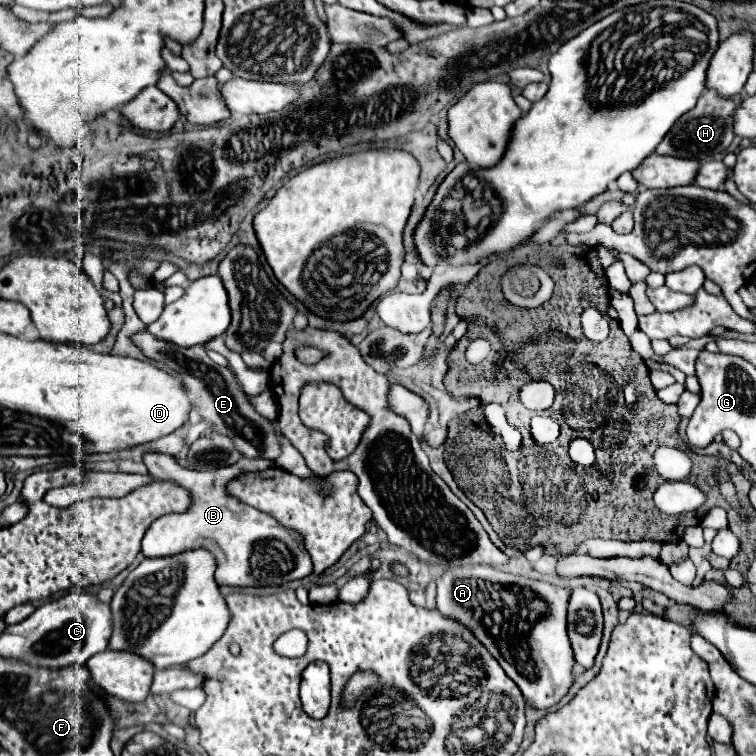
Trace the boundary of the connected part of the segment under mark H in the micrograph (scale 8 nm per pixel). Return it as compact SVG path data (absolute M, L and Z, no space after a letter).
M705 90L693 110L681 116L673 130L665 136L665 140L657 146L657 154L677 156L677 158L695 158L697 162L711 160L713 156L725 152L733 142L733 106L737 106L743 100L741 94L731 96L725 100L723 96L717 96L713 90Z

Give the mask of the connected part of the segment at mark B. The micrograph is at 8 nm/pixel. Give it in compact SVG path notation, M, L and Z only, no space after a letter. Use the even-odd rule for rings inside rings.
M145 454L146 475L125 474L119 472L90 472L85 474L80 483L73 483L61 488L53 488L45 494L45 502L57 508L65 508L79 498L121 498L133 492L139 486L151 484L153 480L175 480L181 484L191 496L191 506L181 514L165 514L157 522L153 522L143 538L143 554L147 558L171 556L185 552L189 548L209 548L217 558L217 584L231 586L273 586L285 584L291 580L301 580L313 570L313 562L309 552L305 550L305 540L299 532L281 526L273 516L253 510L243 504L235 496L227 492L227 482L235 480L235 476L243 476L247 472L263 472L271 468L273 462L265 458L241 458L237 464L195 472L183 468L175 462L173 456L167 454Z

